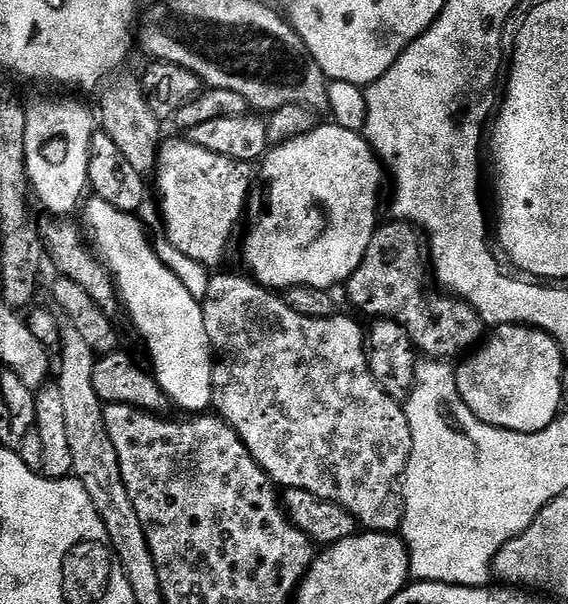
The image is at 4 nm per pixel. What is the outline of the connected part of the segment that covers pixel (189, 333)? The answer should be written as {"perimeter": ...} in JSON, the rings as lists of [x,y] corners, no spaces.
{"perimeter":[[[95,196],[84,202],[84,209],[84,232],[93,252],[109,270],[134,331],[145,340],[145,349],[150,353],[148,364],[159,387],[174,406],[186,409],[186,414],[204,414],[213,403],[213,348],[207,339],[202,302],[196,301],[159,259],[145,226],[134,214],[119,211]]]}

